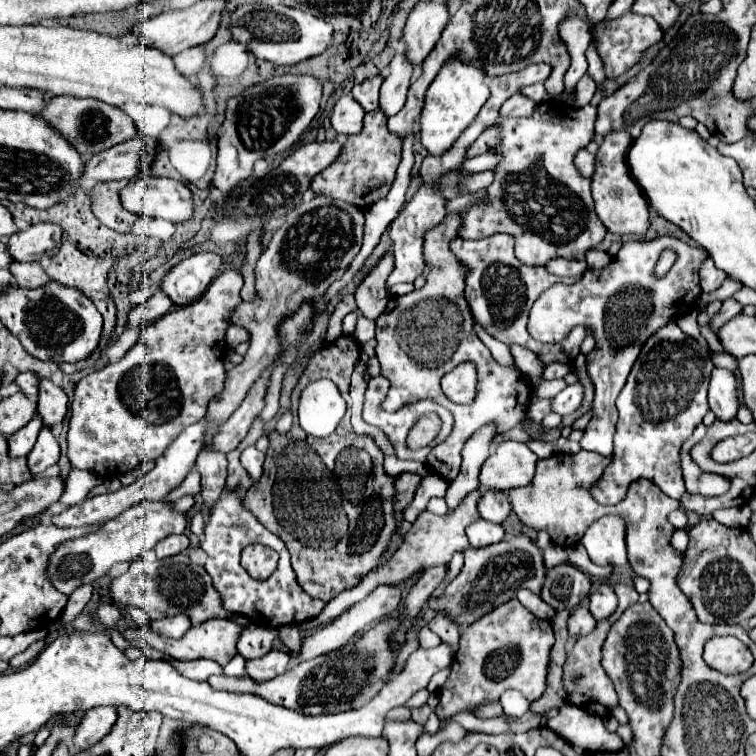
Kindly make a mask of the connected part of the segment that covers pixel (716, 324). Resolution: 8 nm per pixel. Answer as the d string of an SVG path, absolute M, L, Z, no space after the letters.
M733 297L725 299L725 301L723 301L723 307L721 307L721 311L715 315L715 319L713 319L713 323L711 323L713 331L717 333L717 331L719 331L719 327L721 327L725 321L729 321L731 317L739 315L739 313L741 313L741 309L743 309L743 305L741 305L739 301L735 301Z

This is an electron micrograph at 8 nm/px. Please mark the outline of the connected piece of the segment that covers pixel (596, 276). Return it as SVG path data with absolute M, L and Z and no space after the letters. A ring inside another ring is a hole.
M675 237L629 241L619 249L609 267L587 269L583 279L573 285L555 283L531 307L529 335L533 339L541 343L557 343L563 341L563 337L567 337L573 327L583 325L593 331L593 337L597 341L595 351L587 355L587 369L595 383L595 415L585 427L585 435L581 439L581 447L585 451L595 451L601 455L613 453L613 435L617 423L615 399L627 381L627 375L643 347L643 341L647 341L647 337L655 333L659 325L671 321L675 313L681 313L681 305L683 313L695 307L695 301L701 293L699 265L705 255L707 253L703 249L695 249ZM665 249L673 249L677 259L667 277L657 281L653 279L653 267ZM679 249L683 249L683 255Z

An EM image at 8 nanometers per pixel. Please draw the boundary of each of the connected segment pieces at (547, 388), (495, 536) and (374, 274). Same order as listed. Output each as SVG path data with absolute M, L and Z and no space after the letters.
M551 379L551 381L543 381L535 391L537 395L543 399L543 397L555 397L561 389L565 389L565 379Z
M477 519L475 523L471 523L467 527L467 537L471 547L487 547L493 545L497 541L501 541L505 537L505 529L501 523L491 523L485 519Z
M387 253L357 287L355 303L363 317L377 321L377 317L387 307L387 301L391 299L391 293L387 289L387 277L391 275L391 271L393 271L393 261L391 261L391 253Z

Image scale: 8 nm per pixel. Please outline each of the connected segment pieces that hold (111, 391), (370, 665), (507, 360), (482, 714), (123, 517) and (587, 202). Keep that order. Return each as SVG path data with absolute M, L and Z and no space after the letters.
M223 271L195 303L169 311L155 323L143 327L139 341L119 361L85 375L77 383L69 421L69 461L75 469L109 477L129 471L143 461L155 461L185 427L207 413L207 403L223 389L225 331L231 325L231 313L241 303L241 287L243 277L239 271Z
M399 617L381 621L377 627L369 629L363 637L357 641L337 649L329 651L325 655L319 655L309 661L301 661L287 669L285 673L277 675L271 681L265 683L255 683L251 677L227 677L227 675L211 675L209 685L213 689L225 689L225 691L243 691L243 693L255 693L265 697L267 701L287 707L287 709L297 709L307 715L321 715L321 713L339 713L339 711L349 711L349 709L359 709L365 703L369 703L377 691L385 685L389 679L389 671L393 667L395 655L389 649L387 637L397 633L401 629Z
M475 325L475 333L479 335L479 339L487 345L487 349L491 351L491 355L493 355L493 359L499 363L499 365L505 365L505 367L511 367L511 365L515 365L513 361L513 355L511 355L511 351L509 351L509 347L507 345L503 345L503 343L499 343L499 341L495 341L495 339L491 339L487 333L483 333L483 329L479 329L477 325Z
M493 701L493 703L485 703L485 705L477 707L477 709L473 709L473 715L479 717L479 719L495 719L495 717L503 717L505 711L503 711L501 703Z
M143 501L139 505L133 505L131 509L125 509L115 519L109 519L99 533L93 533L89 537L75 539L71 543L63 543L51 557L49 565L49 577L55 589L59 589L65 595L71 595L79 585L93 583L101 575L109 571L111 565L121 561L133 561L141 553L153 549L157 541L171 533L183 533L187 527L187 519L183 513L175 509L169 501Z
M543 101L533 117L513 117L499 119L503 125L501 145L497 153L503 155L503 161L497 165L495 181L487 187L489 203L475 205L463 211L463 239L487 239L495 233L509 233L515 237L515 255L523 265L544 266L553 257L585 261L585 253L597 247L607 229L597 217L591 199L591 179L585 179L575 167L575 155L593 141L593 123L597 119L597 107L587 105L583 109L571 105L559 105L559 101Z

